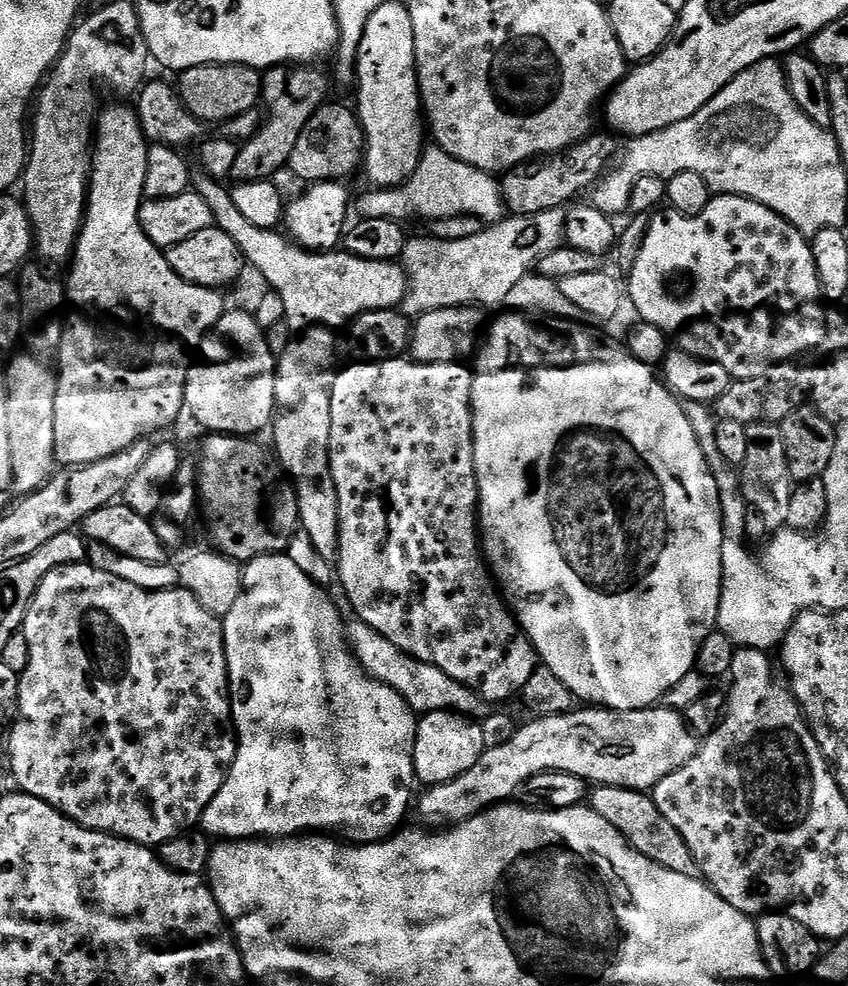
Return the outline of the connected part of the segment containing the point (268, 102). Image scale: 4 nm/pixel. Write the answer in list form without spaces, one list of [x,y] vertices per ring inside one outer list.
[[[277,66],[267,69],[262,76],[262,104],[268,107],[262,116],[262,123],[256,129],[255,134],[240,144],[238,162],[234,162],[234,170],[231,179],[236,182],[262,182],[271,180],[277,174],[275,172],[285,171],[290,162],[290,154],[294,154],[294,146],[298,143],[298,134],[310,122],[310,118],[319,108],[324,107],[328,96],[328,80],[316,69],[316,66]]]

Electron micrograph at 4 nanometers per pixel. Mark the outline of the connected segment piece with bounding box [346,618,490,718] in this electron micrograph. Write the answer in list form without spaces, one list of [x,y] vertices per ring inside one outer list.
[[[355,618],[349,620],[349,624],[348,621],[346,624],[346,639],[350,645],[351,655],[356,658],[356,663],[361,664],[364,671],[373,680],[377,680],[380,685],[393,688],[396,695],[401,696],[404,703],[412,708],[413,713],[457,712],[459,716],[469,718],[483,718],[488,715],[490,711],[489,701],[482,699],[474,690],[470,690],[470,686],[462,686],[462,682],[454,682],[454,678],[450,678],[450,674],[438,670],[438,666],[430,666],[430,662],[422,662],[418,658],[398,650],[398,646],[394,646],[394,642],[390,642],[390,638],[382,638],[382,634],[378,634],[378,630],[374,630],[374,626],[366,626],[366,622]]]

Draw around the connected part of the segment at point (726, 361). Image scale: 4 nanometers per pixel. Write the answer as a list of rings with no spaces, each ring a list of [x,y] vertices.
[[[713,195],[712,201],[702,210],[702,214],[687,216],[671,210],[660,210],[652,216],[650,226],[646,230],[646,238],[642,242],[642,250],[638,250],[638,258],[634,262],[631,272],[626,276],[626,292],[632,295],[632,304],[636,307],[639,319],[645,324],[658,326],[668,335],[669,341],[679,351],[689,352],[703,360],[718,362],[722,370],[731,376],[733,380],[749,380],[758,378],[770,366],[782,364],[785,360],[795,360],[803,357],[803,352],[816,348],[824,340],[828,332],[828,320],[824,317],[824,304],[820,291],[820,279],[818,278],[818,266],[814,262],[814,254],[809,237],[803,236],[786,218],[782,218],[774,210],[762,206],[762,202],[754,202],[745,196]]]

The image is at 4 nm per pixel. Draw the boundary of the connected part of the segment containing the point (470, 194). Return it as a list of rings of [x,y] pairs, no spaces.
[[[439,146],[425,147],[414,174],[403,184],[391,189],[380,190],[377,196],[364,196],[355,201],[354,208],[363,219],[386,218],[405,222],[411,216],[420,220],[452,220],[455,216],[473,216],[480,222],[495,222],[505,219],[506,205],[497,177],[491,172],[483,172],[442,150]]]

